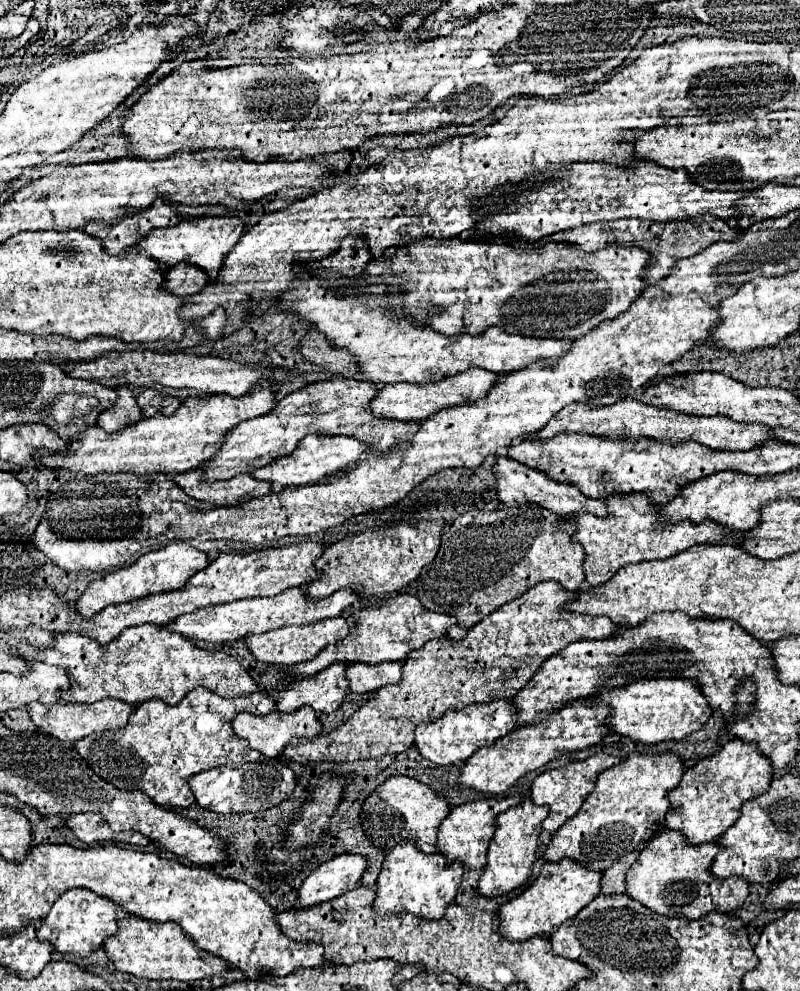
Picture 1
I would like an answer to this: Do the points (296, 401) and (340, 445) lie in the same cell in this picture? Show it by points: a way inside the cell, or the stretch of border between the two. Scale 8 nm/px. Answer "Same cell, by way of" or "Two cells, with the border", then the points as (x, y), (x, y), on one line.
Two cells, with the border (254, 472), (263, 466), (267, 466), (273, 460), (296, 450), (297, 444), (309, 434), (350, 436), (360, 440), (366, 447), (369, 447), (369, 451)

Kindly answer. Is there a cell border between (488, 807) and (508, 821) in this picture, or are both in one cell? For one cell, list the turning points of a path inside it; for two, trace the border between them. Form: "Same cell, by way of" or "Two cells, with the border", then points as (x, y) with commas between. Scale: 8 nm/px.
Two cells, with the border (482, 871), (487, 865), (489, 844), (498, 826), (497, 816), (506, 812), (509, 808), (519, 805), (526, 797)

